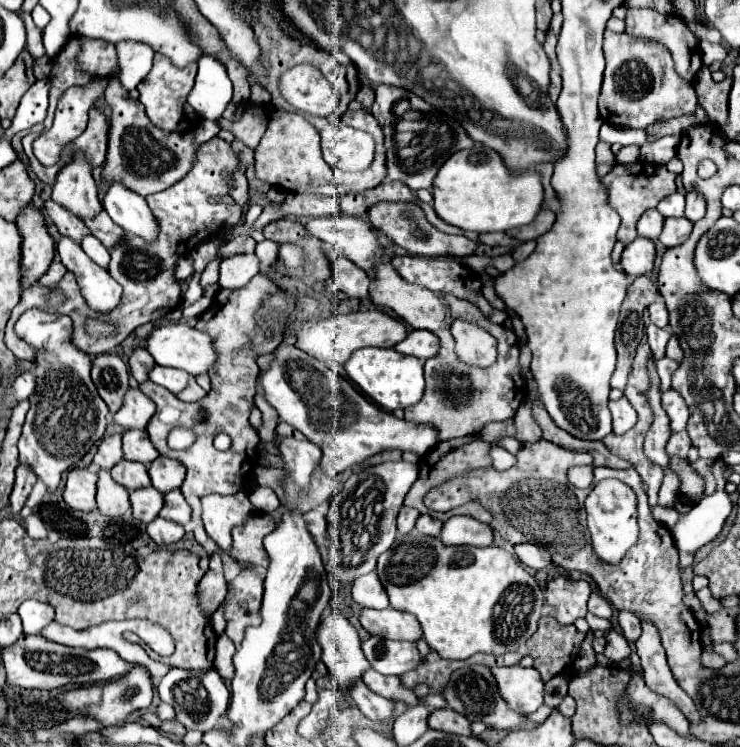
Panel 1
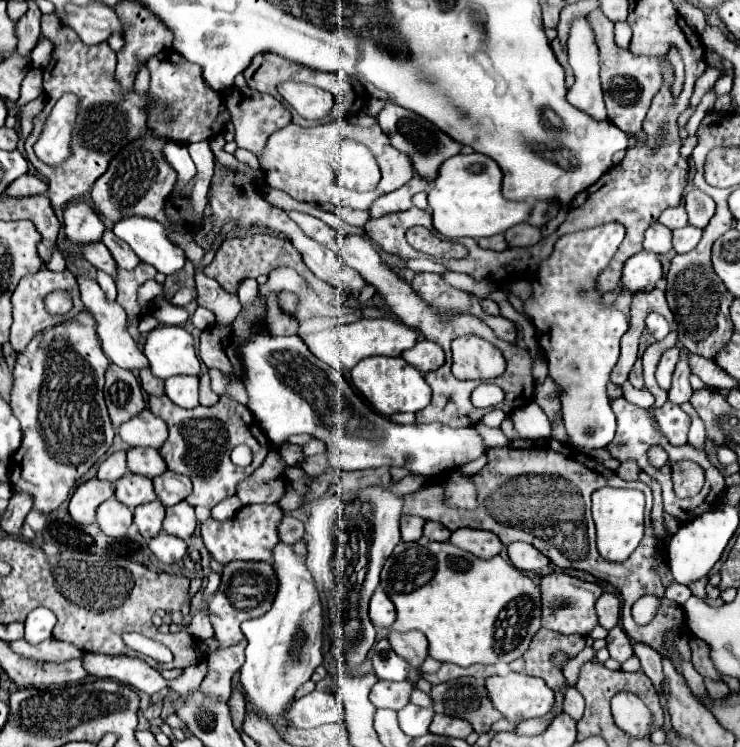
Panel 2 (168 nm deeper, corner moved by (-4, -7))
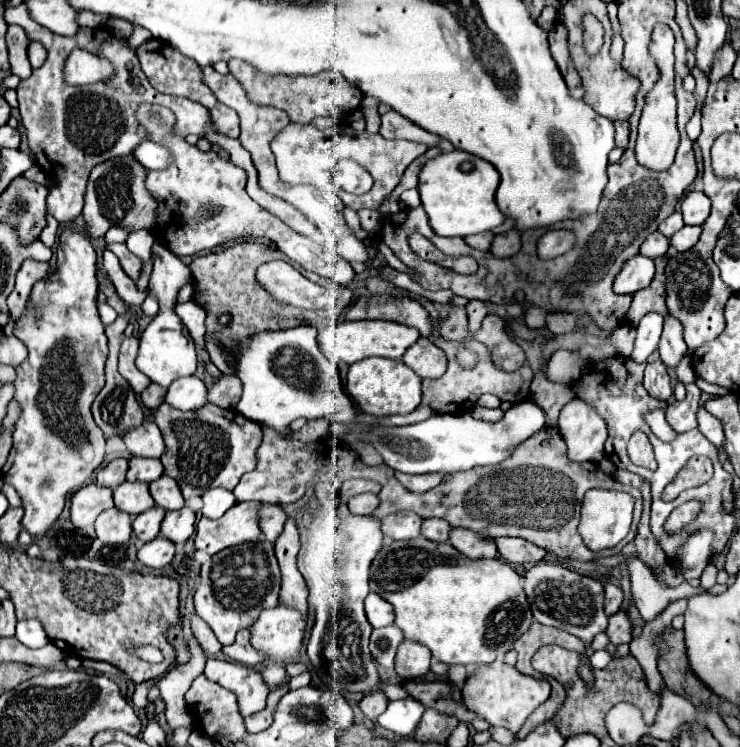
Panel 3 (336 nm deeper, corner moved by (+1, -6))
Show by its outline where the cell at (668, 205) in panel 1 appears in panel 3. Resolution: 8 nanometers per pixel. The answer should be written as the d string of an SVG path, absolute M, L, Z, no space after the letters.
M677 209L673 215L669 215L669 217L659 225L659 233L663 233L663 235L669 239L669 237L673 237L683 225L685 225L685 223L683 223L683 215L681 215L681 211Z

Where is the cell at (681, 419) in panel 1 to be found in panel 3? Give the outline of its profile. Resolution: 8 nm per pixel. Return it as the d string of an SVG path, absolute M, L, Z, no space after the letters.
M669 313L663 319L665 319L665 327L659 341L659 355L665 365L675 367L687 351L687 345L683 341L683 327L681 327L681 321L673 319L673 315Z

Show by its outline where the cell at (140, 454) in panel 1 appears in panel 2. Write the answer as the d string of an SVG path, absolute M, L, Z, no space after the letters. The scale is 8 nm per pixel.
M130 448L128 450L128 468L134 474L154 478L166 472L166 464L156 448Z

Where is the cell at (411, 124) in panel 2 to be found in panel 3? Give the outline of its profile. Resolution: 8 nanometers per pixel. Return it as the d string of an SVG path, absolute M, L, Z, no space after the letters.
M389 111L381 117L381 129L379 133L385 139L409 139L409 141L417 141L417 143L425 143L429 147L437 145L437 135L431 135L429 131L421 129L419 125L411 123L409 119L401 117L397 111Z

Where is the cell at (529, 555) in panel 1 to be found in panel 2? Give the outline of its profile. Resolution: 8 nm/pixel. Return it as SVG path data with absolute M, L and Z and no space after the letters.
M526 542L510 544L508 556L510 556L510 562L518 570L524 570L524 572L538 572L550 564L550 560L542 552L538 552L534 546L530 546Z

